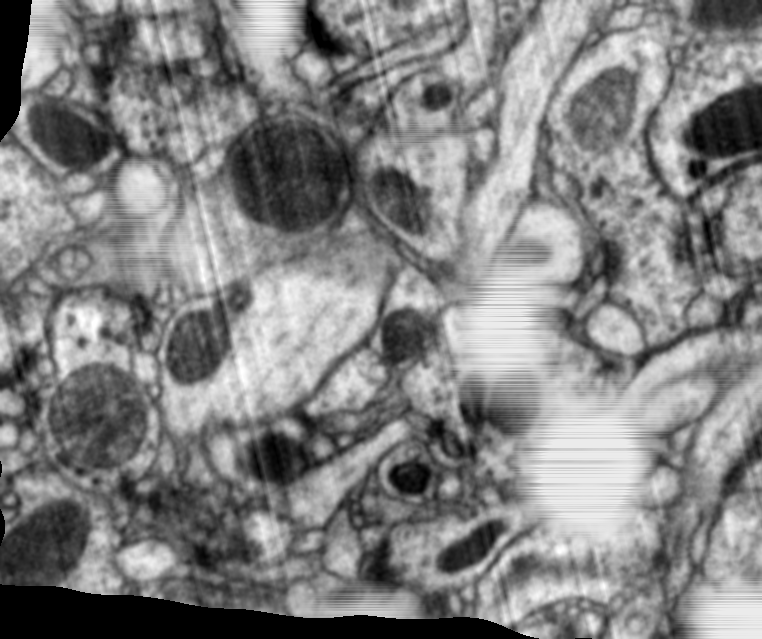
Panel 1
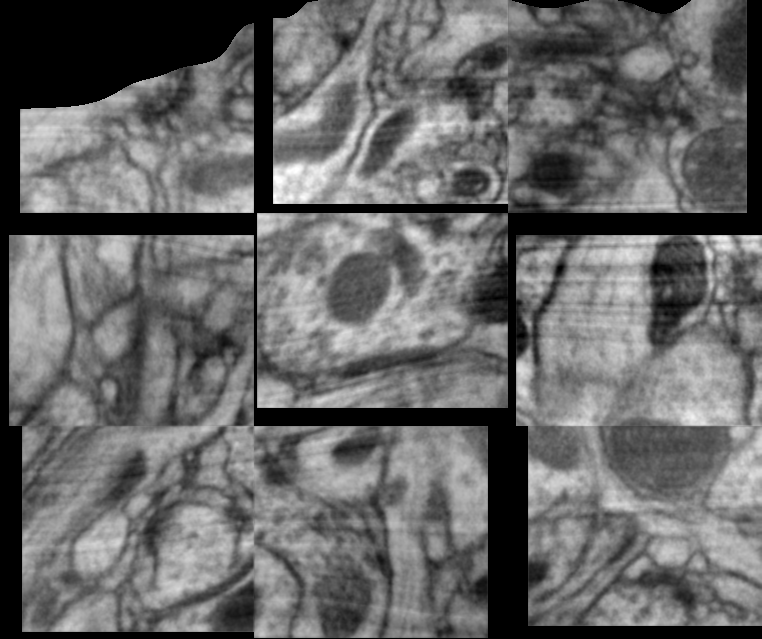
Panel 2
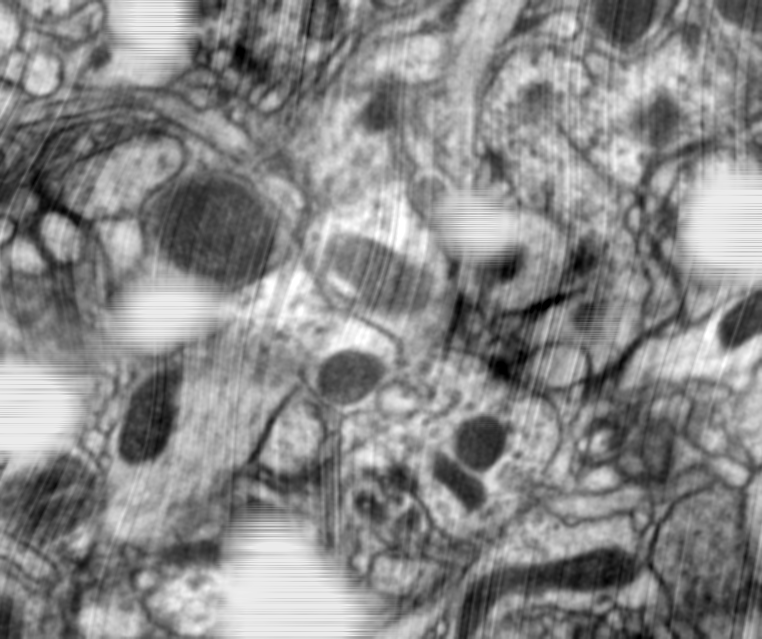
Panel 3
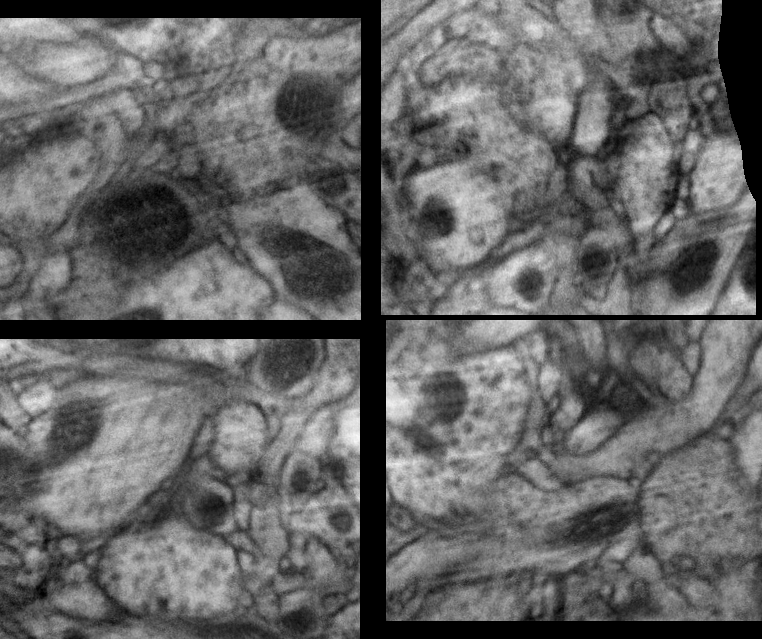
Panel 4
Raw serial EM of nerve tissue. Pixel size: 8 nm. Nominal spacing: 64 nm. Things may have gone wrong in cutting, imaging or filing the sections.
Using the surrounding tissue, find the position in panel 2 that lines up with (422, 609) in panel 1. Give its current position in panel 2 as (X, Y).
(421, 66)

